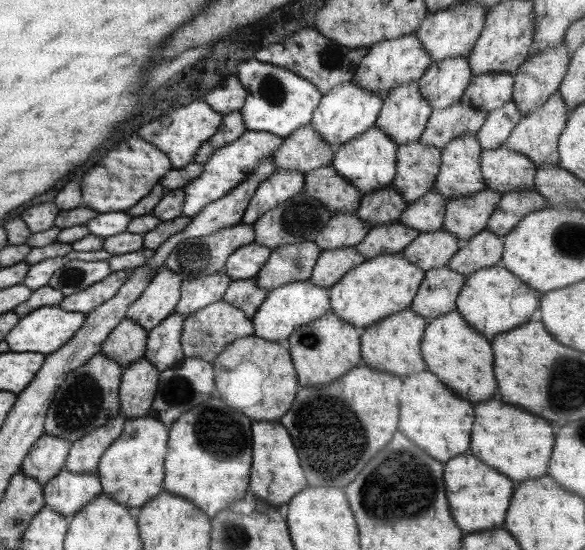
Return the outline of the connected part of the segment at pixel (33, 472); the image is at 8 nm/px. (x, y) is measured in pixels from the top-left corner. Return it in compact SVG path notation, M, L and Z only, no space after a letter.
M42 435L27 451L19 471L44 487L65 464L70 442Z

